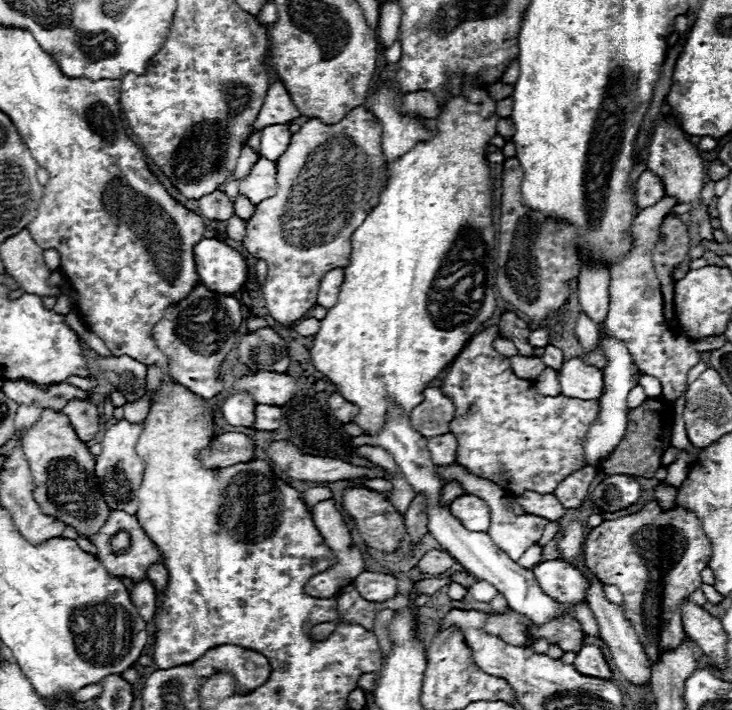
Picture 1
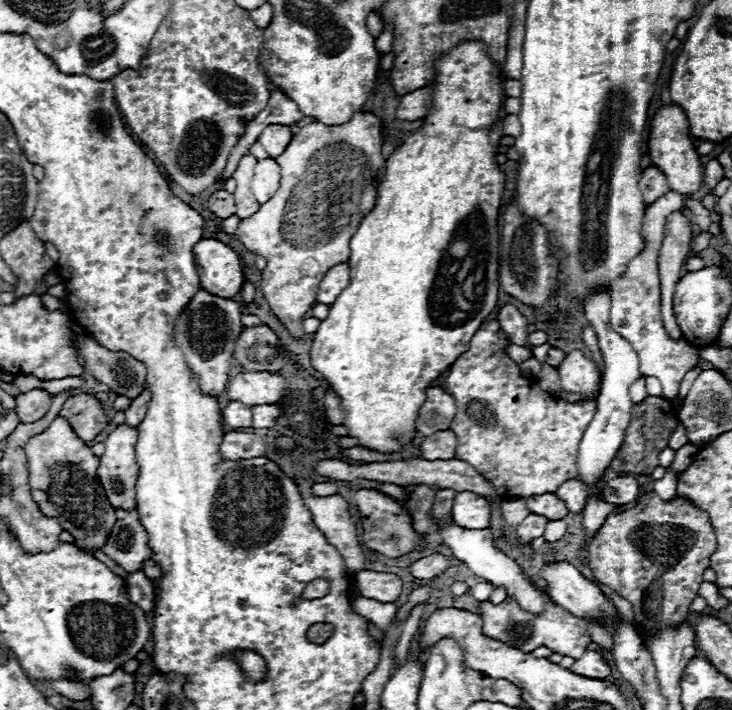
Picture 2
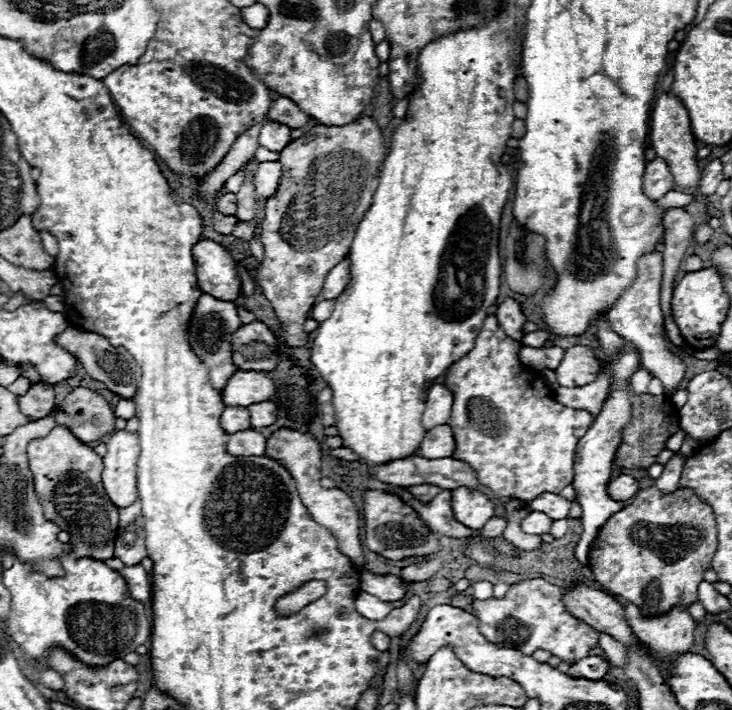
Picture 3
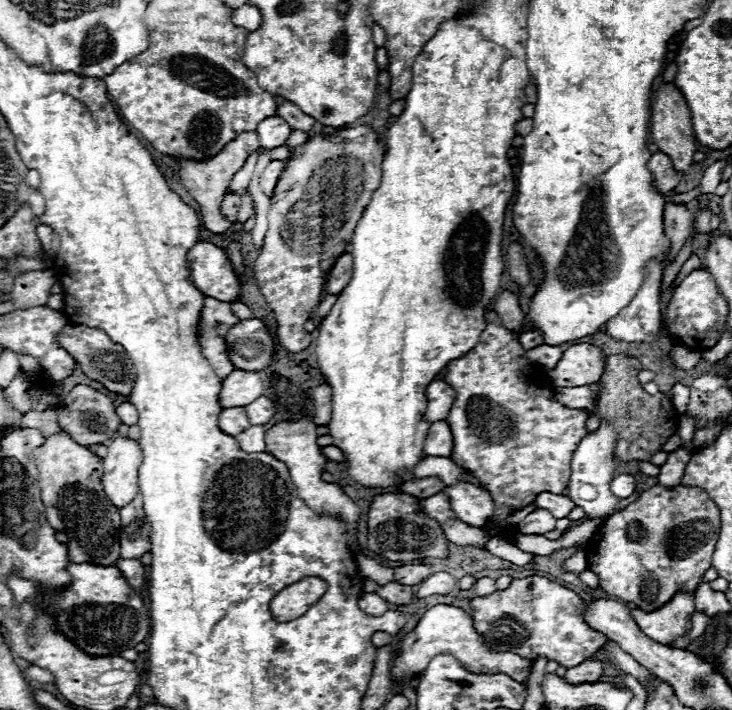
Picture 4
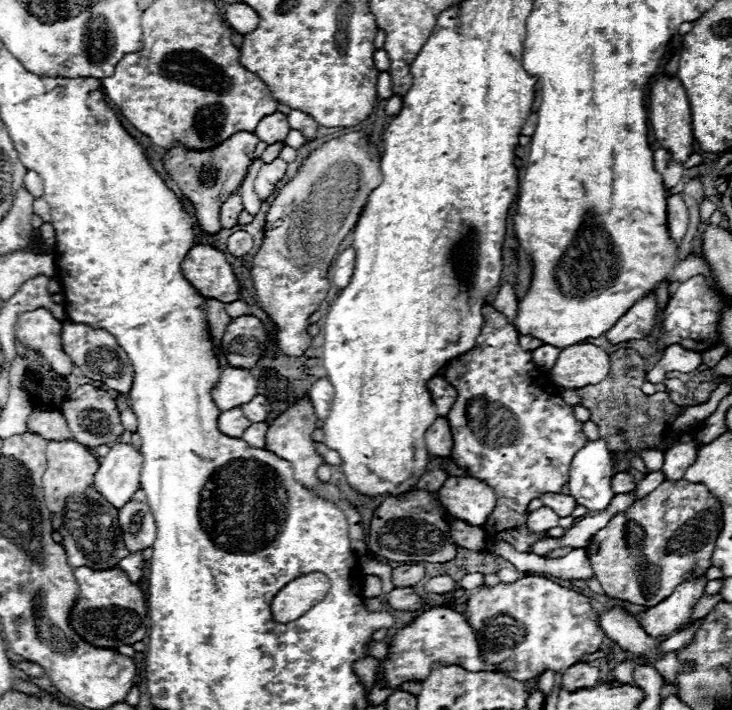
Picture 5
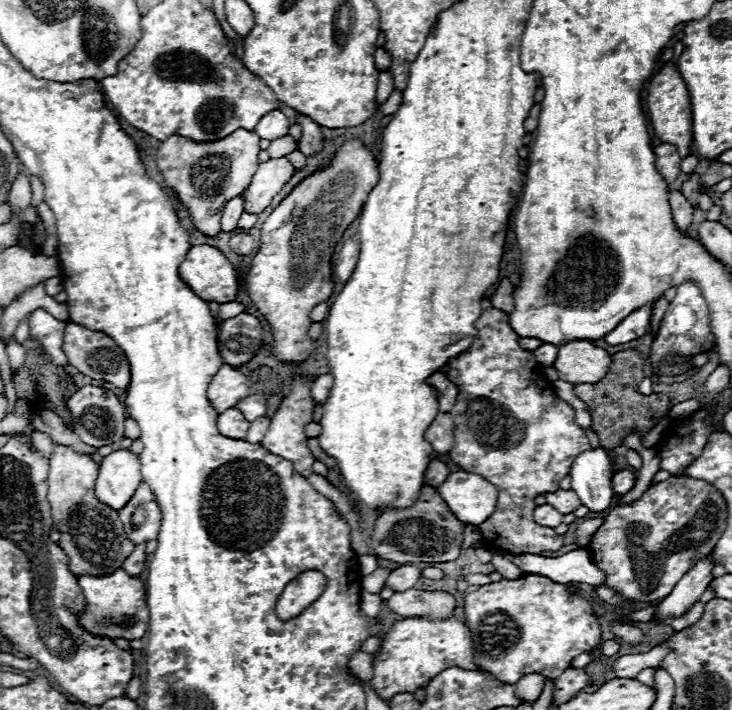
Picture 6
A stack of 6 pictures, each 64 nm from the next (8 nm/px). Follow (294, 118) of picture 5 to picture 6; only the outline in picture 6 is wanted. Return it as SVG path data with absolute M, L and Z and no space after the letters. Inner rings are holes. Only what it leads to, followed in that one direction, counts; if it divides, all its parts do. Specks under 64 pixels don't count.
M300 116L296 124L302 126L302 138L298 142L298 150L306 156L314 156L314 154L322 152L324 150L324 136L322 136L320 126L314 120L310 120L308 116Z

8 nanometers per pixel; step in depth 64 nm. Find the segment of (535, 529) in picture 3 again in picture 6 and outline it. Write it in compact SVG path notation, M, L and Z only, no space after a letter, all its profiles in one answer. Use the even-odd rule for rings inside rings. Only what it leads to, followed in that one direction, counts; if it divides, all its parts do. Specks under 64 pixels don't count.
M542 504L542 506L538 506L534 510L534 520L541 526L552 526L552 528L556 528L558 524L562 524L562 518L564 518L564 514L560 514L550 504Z

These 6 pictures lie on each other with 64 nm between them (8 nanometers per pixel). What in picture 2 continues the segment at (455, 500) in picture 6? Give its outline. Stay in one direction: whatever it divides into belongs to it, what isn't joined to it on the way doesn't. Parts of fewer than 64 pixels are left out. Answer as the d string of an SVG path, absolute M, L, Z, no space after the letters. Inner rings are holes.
M458 492L454 496L452 518L458 526L468 530L480 530L490 526L490 504L486 498L472 492Z

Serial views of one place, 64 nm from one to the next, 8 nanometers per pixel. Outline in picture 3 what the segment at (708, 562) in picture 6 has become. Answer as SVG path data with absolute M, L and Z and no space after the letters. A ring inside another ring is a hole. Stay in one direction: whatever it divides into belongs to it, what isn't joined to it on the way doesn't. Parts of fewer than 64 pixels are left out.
M624 604L626 618L636 632L636 636L646 642L652 650L660 654L672 652L690 652L694 642L694 620L688 608L672 608L666 614L646 618L634 604Z

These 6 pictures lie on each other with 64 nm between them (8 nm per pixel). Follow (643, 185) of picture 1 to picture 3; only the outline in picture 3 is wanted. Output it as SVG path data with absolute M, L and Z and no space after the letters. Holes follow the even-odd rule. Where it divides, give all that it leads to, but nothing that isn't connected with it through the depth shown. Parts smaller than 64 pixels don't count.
M654 158L646 164L644 172L644 194L648 194L652 200L658 200L666 196L676 186L672 172L668 168L668 162L664 158Z

